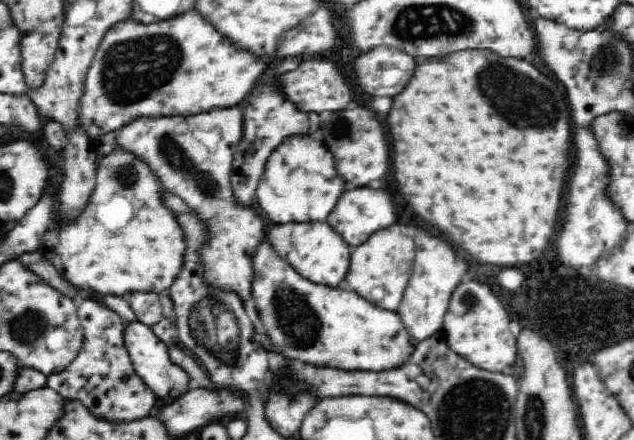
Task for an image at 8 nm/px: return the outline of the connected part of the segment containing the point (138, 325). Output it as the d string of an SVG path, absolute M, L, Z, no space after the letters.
M138 321L127 322L123 337L125 337L125 347L127 347L131 361L133 361L135 372L154 392L159 402L178 399L191 389L190 387L193 386L193 383L187 376L187 372L181 366L174 364L172 361L169 362L167 344L157 338L151 327Z

